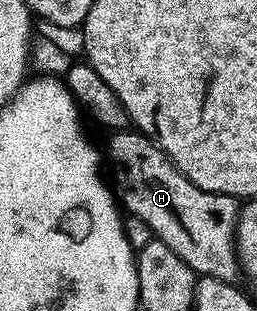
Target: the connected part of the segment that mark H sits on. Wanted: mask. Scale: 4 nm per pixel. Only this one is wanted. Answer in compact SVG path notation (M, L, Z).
M127 128L109 136L111 137L110 158L114 161L114 178L118 181L116 194L121 205L127 211L130 209L129 213L133 217L144 220L148 228L152 228L155 239L168 244L168 248L172 248L172 252L176 252L176 256L180 256L180 260L184 260L184 264L188 264L188 268L192 268L195 275L234 282L237 274L240 274L240 263L234 243L236 218L232 210L230 214L230 205L232 205L230 195L213 194L192 184L192 180L185 178L166 157L166 153L159 148L158 143L141 132Z

